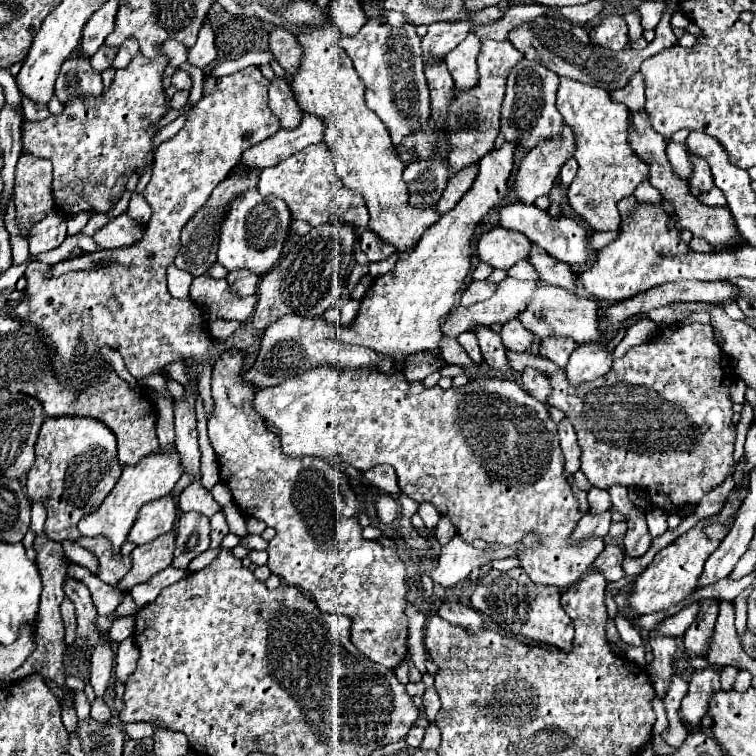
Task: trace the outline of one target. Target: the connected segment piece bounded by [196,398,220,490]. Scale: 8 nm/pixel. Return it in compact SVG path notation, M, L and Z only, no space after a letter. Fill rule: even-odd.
M196 400L196 418L198 418L198 442L202 450L202 484L210 490L216 482L220 482L218 474L218 464L216 464L216 454L210 446L208 434L206 434L206 418L204 418L204 408L202 400Z

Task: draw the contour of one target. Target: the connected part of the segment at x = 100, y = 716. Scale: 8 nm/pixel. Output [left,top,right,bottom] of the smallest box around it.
[92,700,112,722]

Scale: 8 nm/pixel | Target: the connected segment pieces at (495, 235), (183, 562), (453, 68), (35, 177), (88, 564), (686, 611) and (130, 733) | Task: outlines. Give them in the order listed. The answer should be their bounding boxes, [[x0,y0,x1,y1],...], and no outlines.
[[476,226,530,268],[174,512,210,568],[444,34,480,92],[14,154,54,238],[60,540,100,576],[654,602,700,638],[124,722,152,738]]

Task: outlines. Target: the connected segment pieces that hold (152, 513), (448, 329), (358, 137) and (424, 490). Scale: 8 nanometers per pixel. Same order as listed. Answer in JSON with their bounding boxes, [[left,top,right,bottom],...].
[[128,496,176,546],[442,276,538,338],[292,22,440,252],[254,366,604,588]]

